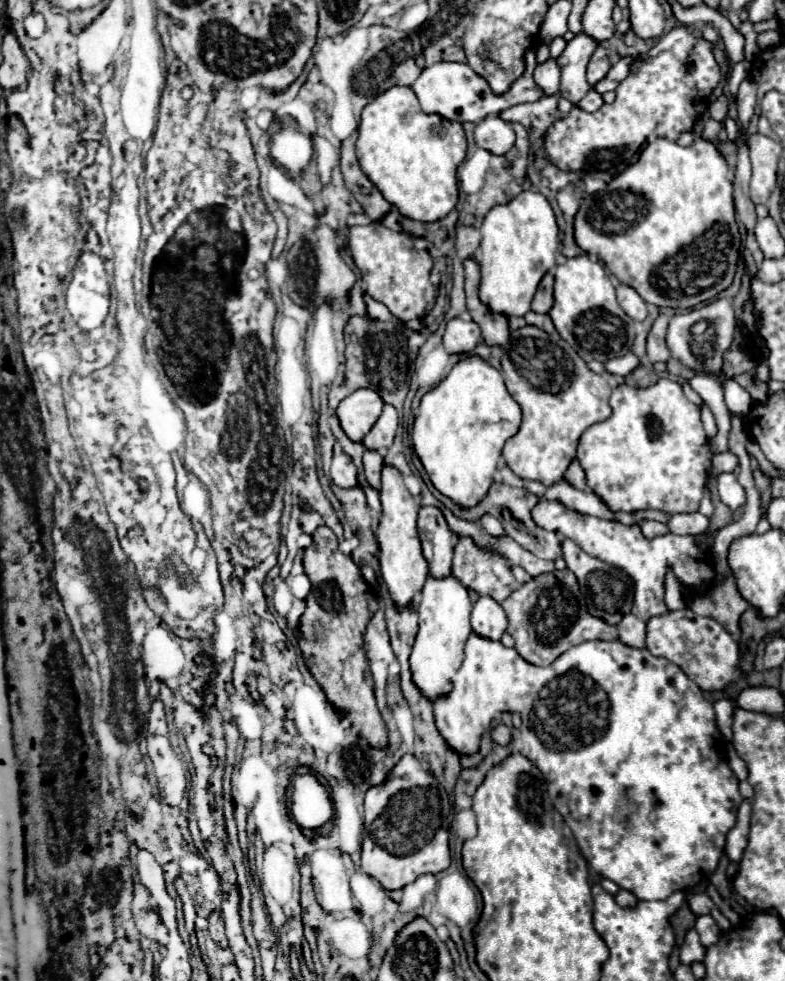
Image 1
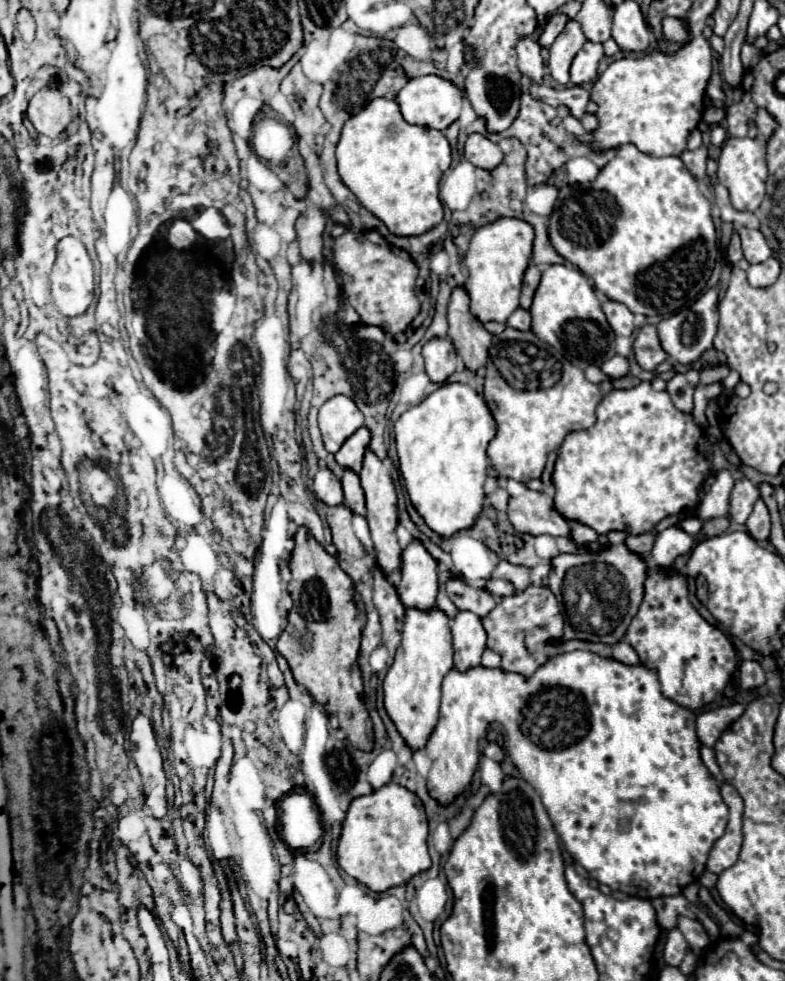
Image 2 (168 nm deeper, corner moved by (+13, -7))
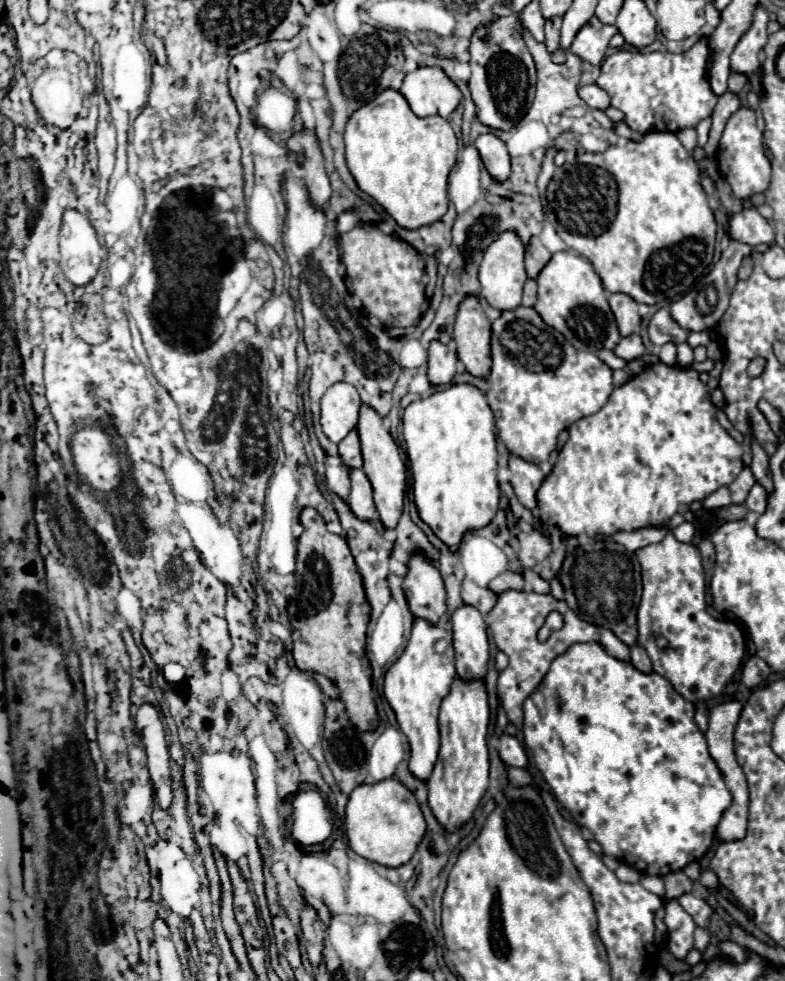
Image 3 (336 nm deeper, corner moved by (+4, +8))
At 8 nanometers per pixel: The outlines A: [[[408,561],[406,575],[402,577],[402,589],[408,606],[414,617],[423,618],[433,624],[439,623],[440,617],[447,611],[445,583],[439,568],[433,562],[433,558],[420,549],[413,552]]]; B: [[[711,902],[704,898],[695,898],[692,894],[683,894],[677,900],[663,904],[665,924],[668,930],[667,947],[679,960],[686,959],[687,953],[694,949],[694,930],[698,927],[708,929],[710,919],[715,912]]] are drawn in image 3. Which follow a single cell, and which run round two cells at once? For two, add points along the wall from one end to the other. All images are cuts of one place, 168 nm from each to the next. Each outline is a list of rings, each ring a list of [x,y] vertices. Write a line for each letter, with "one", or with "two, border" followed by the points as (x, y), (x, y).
A: one
B: two, border (677, 900), (682, 909), (698, 926)

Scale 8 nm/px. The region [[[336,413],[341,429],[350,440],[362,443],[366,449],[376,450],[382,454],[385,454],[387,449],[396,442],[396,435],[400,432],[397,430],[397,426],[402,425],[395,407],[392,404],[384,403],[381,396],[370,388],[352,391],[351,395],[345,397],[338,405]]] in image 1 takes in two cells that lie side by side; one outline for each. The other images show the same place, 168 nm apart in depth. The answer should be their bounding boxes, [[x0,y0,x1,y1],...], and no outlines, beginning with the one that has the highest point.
[[336,389,383,443],[362,403,402,454]]

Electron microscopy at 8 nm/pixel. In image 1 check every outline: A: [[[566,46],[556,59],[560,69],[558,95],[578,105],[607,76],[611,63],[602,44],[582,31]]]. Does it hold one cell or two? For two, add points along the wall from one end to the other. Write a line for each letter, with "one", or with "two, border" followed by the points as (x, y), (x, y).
A: two, border (598, 44), (592, 53), (585, 71), (586, 81), (592, 87)

